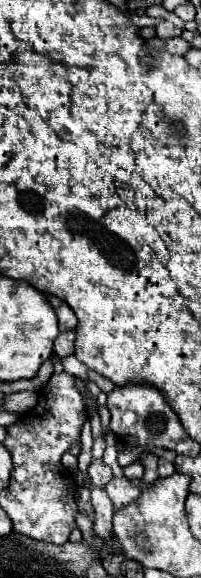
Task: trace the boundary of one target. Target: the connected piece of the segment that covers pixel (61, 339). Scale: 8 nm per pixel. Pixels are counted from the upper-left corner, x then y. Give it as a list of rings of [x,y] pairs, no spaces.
[[[62,332],[56,340],[54,340],[54,352],[64,358],[68,354],[74,354],[74,332]]]

